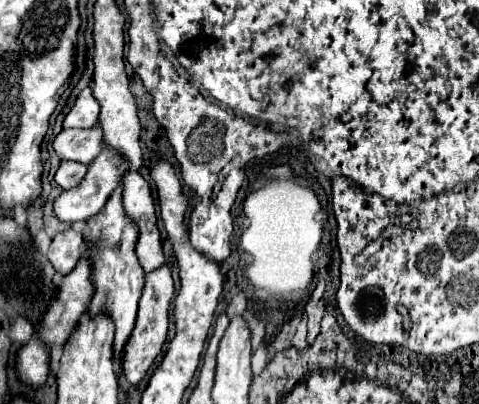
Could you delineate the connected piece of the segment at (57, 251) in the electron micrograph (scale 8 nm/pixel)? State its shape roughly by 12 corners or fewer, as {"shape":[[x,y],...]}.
{"shape":[[58,233],[48,261],[68,275],[82,249],[82,233]]}

